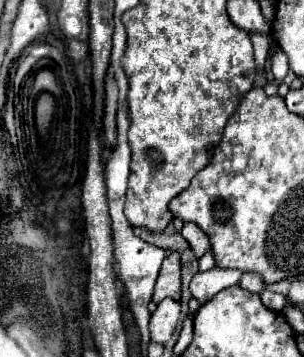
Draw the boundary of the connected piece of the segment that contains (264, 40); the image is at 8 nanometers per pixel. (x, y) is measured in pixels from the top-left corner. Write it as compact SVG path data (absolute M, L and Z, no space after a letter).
M250 34L250 40L252 40L252 44L254 44L256 66L258 66L258 68L264 68L264 60L266 60L266 54L268 54L268 48L270 48L272 38L270 38L268 34Z

